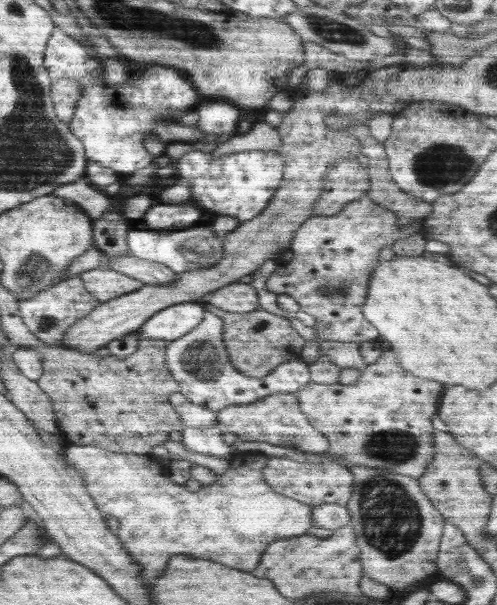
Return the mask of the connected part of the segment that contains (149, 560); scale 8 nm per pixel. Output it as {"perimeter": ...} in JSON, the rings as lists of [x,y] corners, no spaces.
{"perimeter":[[[77,444],[68,447],[64,456],[68,464],[83,478],[97,509],[103,515],[118,519],[119,528],[115,534],[133,562],[141,566],[141,578],[145,582],[152,582],[165,573],[171,555],[191,555],[211,559],[233,569],[253,571],[259,564],[265,548],[274,541],[310,533],[313,530],[312,506],[275,493],[265,481],[262,471],[268,456],[247,455],[241,465],[228,467],[212,484],[202,484],[202,488],[196,492],[187,491],[184,485],[173,483],[154,456],[113,453],[92,445]]]}

